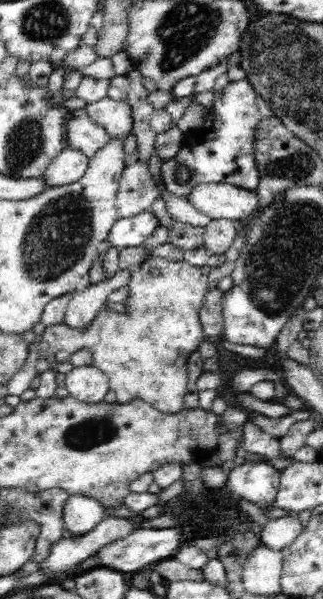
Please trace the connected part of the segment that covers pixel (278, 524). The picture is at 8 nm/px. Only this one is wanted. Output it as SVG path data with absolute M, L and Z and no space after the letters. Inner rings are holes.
M299 514L269 520L262 526L261 543L269 549L281 551L291 545L303 529Z

